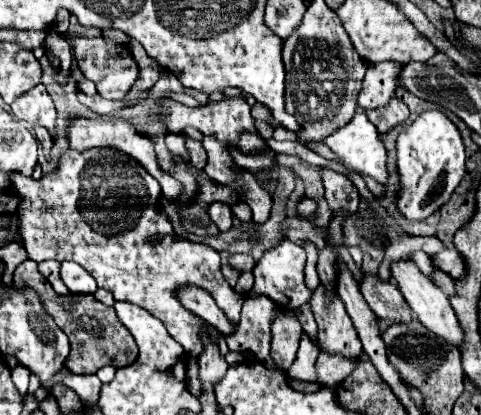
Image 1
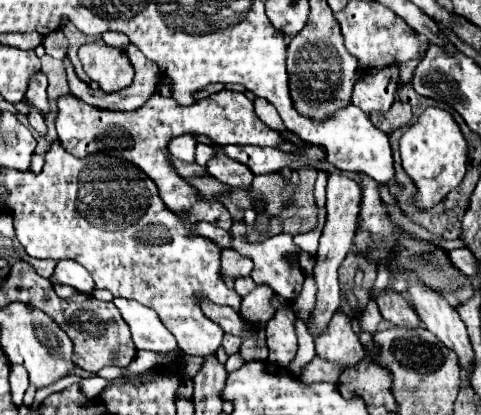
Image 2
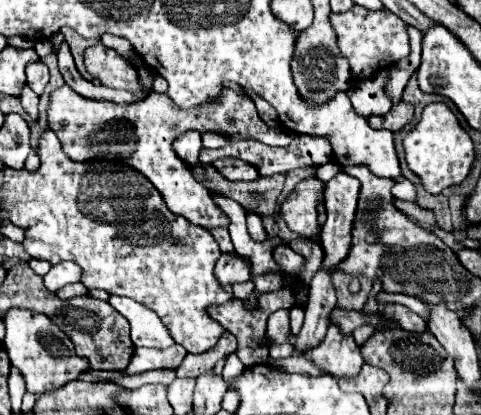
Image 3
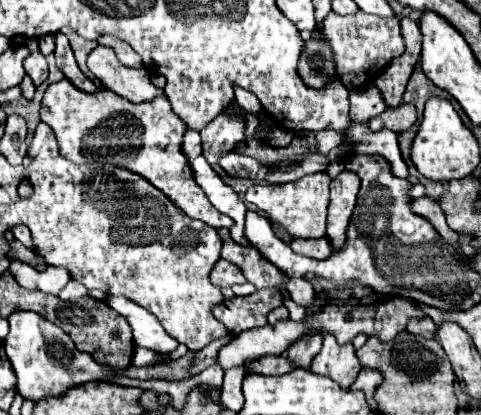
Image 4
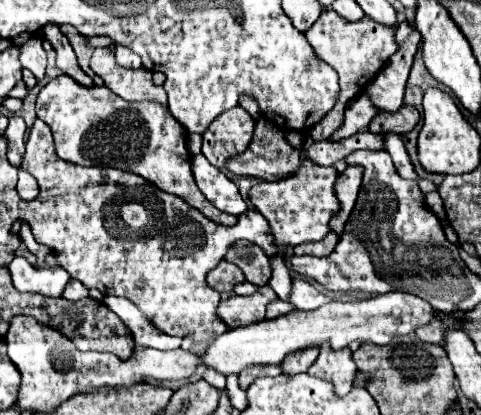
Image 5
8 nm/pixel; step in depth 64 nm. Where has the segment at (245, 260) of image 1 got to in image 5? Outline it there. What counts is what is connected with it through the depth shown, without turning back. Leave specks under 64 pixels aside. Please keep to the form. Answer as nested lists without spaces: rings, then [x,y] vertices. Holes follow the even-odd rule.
[[[222,260],[214,270],[208,272],[206,280],[208,280],[208,286],[218,290],[220,294],[232,294],[234,286],[244,282],[244,272],[236,264]]]

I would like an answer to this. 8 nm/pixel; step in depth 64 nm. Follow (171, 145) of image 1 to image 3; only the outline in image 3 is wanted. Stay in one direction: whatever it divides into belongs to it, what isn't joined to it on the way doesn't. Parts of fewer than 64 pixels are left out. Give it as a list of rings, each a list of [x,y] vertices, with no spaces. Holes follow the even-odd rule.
[[[196,130],[186,132],[184,136],[180,136],[180,140],[176,140],[174,148],[176,148],[176,154],[178,154],[186,164],[196,164],[198,156],[200,156],[200,148],[202,148],[200,132],[196,132]]]

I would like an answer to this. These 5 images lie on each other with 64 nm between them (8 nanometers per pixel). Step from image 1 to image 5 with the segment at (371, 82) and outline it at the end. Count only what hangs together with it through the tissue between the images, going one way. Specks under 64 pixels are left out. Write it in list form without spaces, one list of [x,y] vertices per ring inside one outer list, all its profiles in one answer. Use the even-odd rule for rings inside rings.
[[[360,94],[352,100],[352,104],[348,104],[346,108],[346,120],[344,120],[344,128],[340,128],[340,132],[336,132],[336,136],[332,136],[332,140],[340,140],[346,136],[354,136],[360,130],[366,130],[370,120],[378,114],[376,106],[368,100],[366,94]]]

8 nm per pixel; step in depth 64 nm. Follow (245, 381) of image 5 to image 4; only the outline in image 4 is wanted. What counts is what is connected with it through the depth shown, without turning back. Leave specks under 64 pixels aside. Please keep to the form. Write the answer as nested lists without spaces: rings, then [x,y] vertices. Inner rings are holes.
[[[272,356],[264,358],[264,360],[256,360],[252,362],[248,368],[248,374],[264,374],[264,376],[280,376],[292,370],[292,364],[288,364],[288,360],[284,360],[284,356],[280,356],[280,360],[272,360]]]

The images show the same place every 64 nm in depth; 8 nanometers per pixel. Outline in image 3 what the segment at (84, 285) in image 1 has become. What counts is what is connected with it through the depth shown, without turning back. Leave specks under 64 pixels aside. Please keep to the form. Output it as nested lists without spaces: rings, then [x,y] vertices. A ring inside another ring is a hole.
[[[72,262],[58,264],[58,266],[52,266],[50,272],[42,280],[50,292],[56,292],[58,288],[62,288],[66,284],[80,282],[80,268],[76,268],[76,264],[72,264]]]

